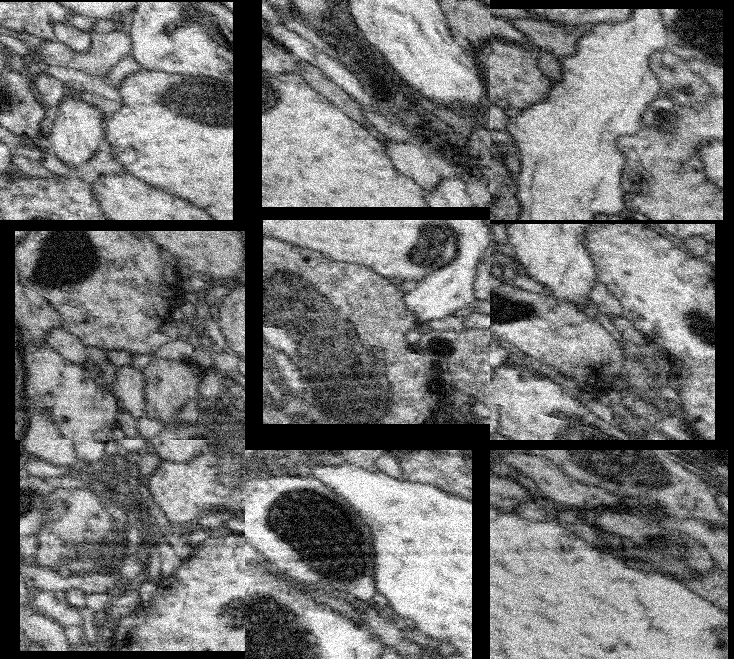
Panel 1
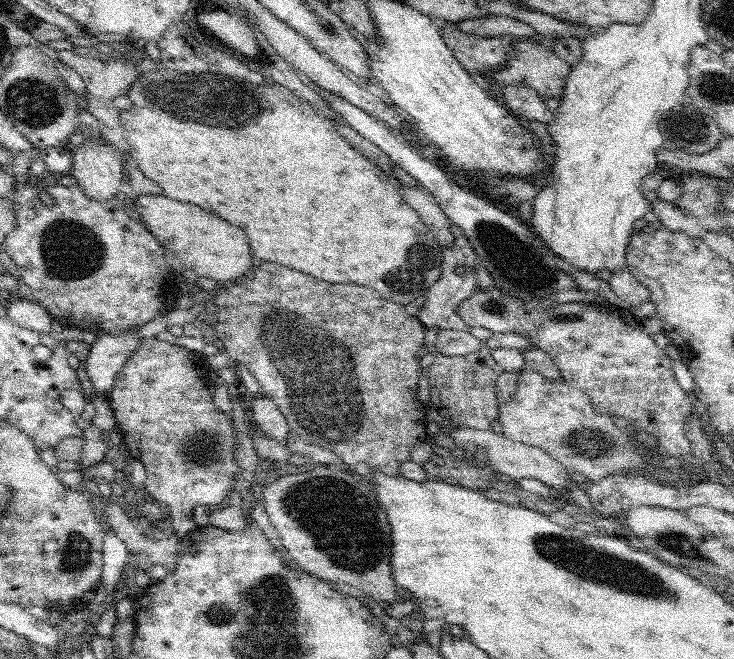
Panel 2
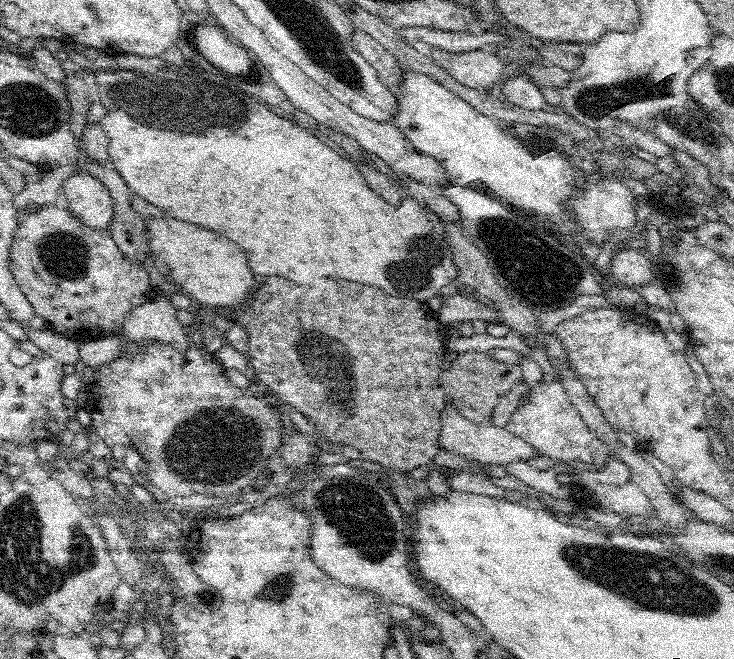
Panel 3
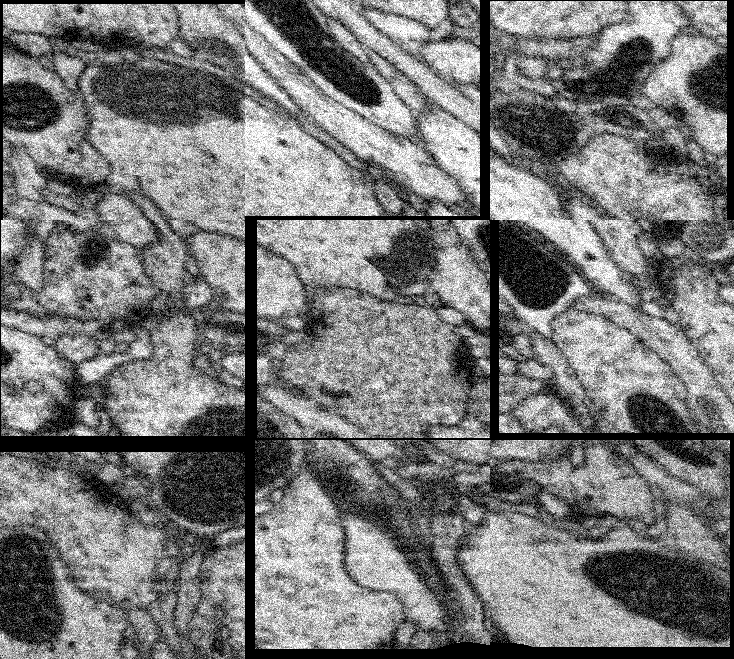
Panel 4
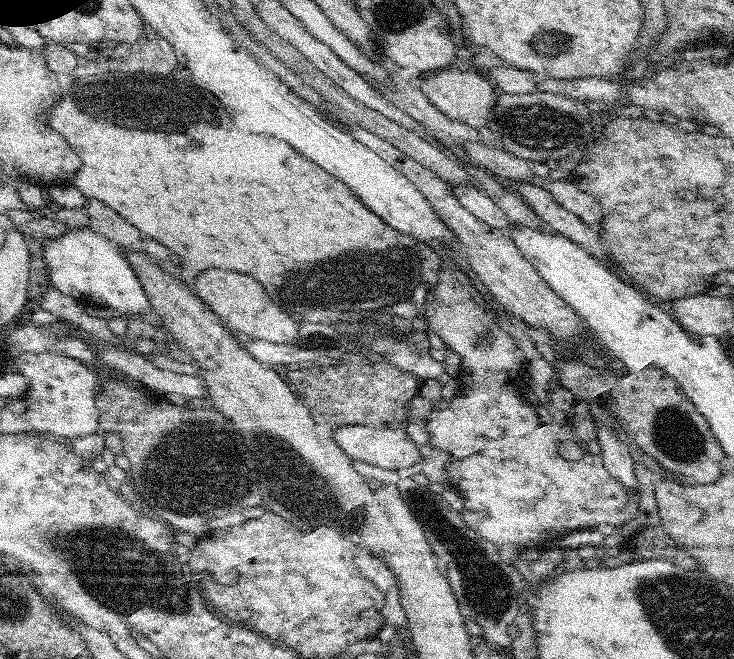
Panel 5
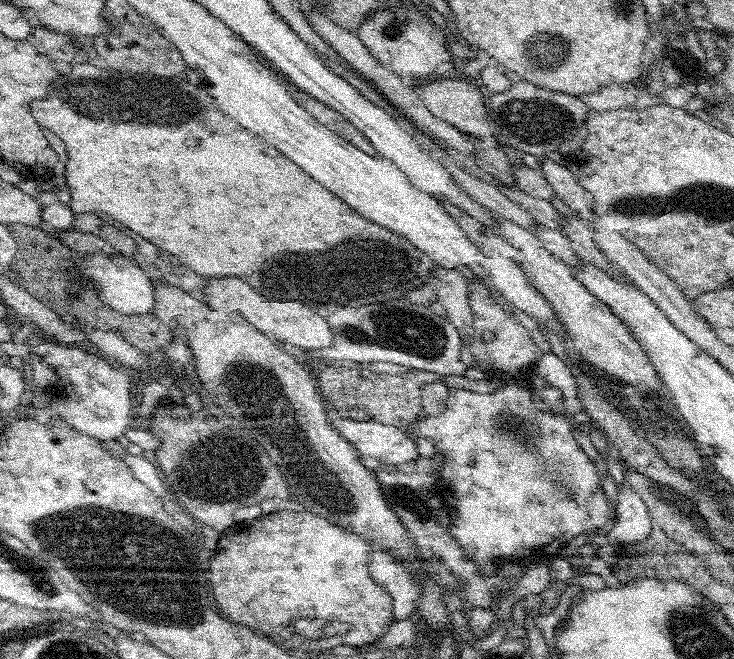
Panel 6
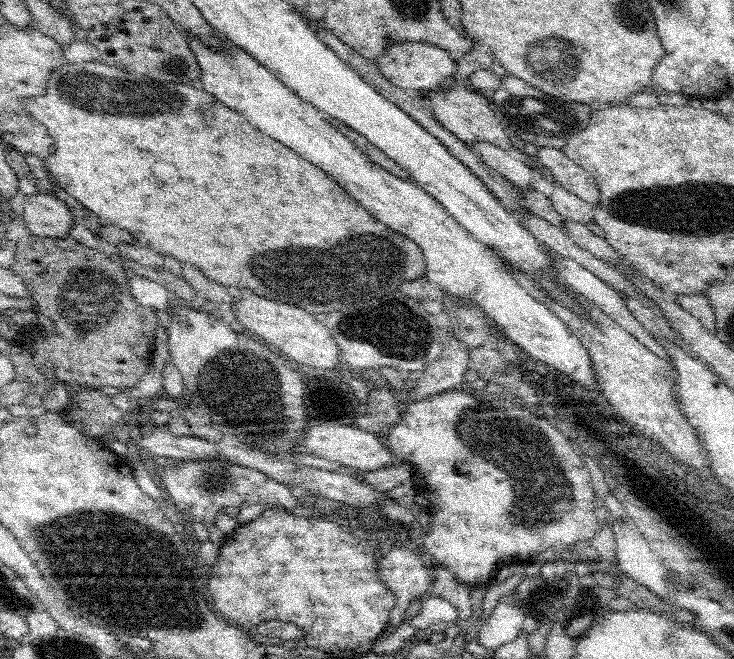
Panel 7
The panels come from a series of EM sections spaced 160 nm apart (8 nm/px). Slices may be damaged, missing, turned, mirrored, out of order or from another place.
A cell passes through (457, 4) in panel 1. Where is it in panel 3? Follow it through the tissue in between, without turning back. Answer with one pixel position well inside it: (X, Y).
(475, 68)

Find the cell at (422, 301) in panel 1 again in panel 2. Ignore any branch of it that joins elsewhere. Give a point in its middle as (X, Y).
(459, 277)

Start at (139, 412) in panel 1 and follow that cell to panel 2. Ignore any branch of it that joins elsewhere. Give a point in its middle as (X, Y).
(109, 353)

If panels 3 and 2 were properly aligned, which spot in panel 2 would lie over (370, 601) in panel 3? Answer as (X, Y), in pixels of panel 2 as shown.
(361, 607)

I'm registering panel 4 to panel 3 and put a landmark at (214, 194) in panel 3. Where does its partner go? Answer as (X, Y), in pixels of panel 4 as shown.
(211, 185)

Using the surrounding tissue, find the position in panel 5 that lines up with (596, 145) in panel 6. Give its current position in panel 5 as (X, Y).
(595, 148)

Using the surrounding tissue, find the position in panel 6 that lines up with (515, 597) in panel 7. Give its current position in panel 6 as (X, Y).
(525, 595)

